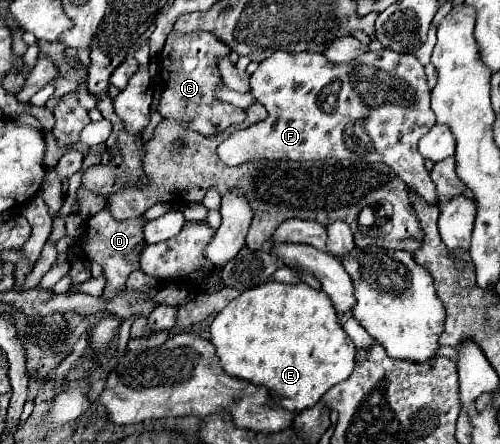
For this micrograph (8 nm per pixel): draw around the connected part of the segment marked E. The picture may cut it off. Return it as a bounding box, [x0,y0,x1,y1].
[209,281,355,413]

